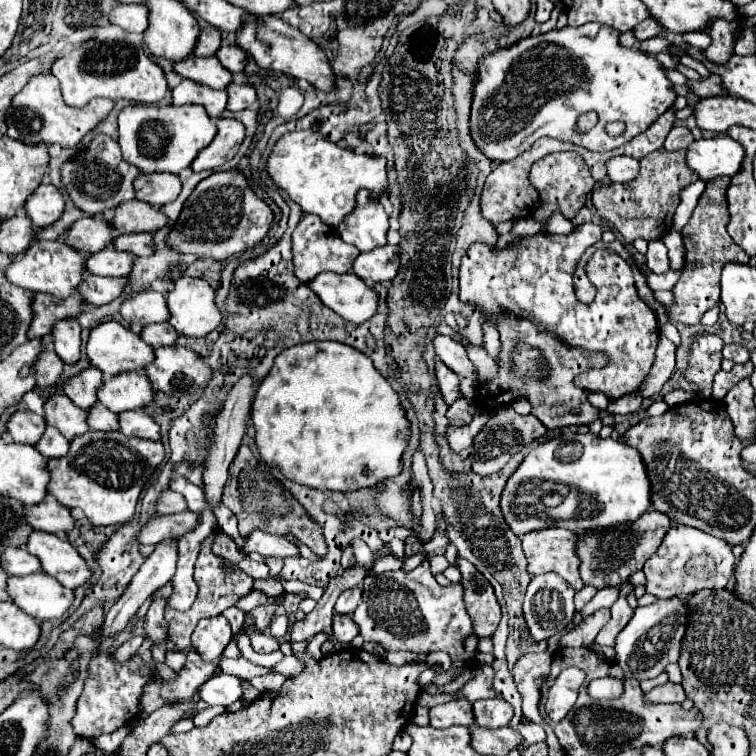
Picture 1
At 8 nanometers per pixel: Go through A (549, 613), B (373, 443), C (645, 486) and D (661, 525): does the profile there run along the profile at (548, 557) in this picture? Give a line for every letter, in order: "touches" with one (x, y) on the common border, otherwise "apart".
A: touches (559, 576)
B: apart
C: touches (555, 526)
D: touches (581, 562)

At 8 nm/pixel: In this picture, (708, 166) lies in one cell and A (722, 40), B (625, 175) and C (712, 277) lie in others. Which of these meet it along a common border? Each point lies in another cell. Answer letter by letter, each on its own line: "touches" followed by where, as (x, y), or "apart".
A: apart
B: apart
C: touches (719, 176)

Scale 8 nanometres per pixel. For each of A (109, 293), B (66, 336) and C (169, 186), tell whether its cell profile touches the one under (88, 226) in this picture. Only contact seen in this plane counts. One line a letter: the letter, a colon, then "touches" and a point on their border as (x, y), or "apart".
A: apart
B: apart
C: apart

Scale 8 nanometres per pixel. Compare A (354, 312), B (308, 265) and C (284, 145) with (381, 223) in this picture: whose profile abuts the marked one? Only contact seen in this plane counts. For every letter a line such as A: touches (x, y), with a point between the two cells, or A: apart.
A: apart
B: touches (345, 241)
C: touches (356, 203)

